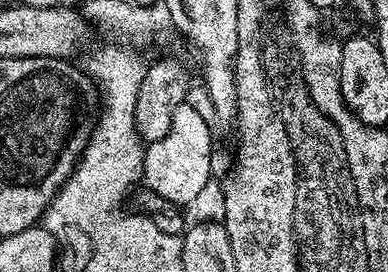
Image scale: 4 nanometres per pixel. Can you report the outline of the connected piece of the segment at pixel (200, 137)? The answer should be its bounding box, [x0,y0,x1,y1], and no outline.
[142,101,214,204]

